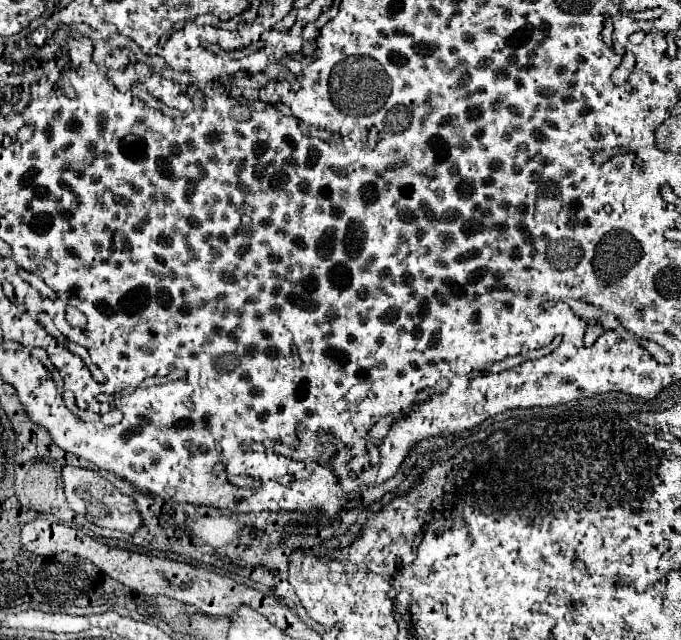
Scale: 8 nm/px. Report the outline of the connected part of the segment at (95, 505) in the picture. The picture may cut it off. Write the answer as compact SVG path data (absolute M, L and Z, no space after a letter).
M65 467L63 481L65 481L65 497L67 497L69 507L85 515L91 523L99 527L107 527L107 529L117 529L123 533L135 533L141 529L143 519L133 497L119 493L119 489L107 479L103 479L97 471L83 469L83 467Z

